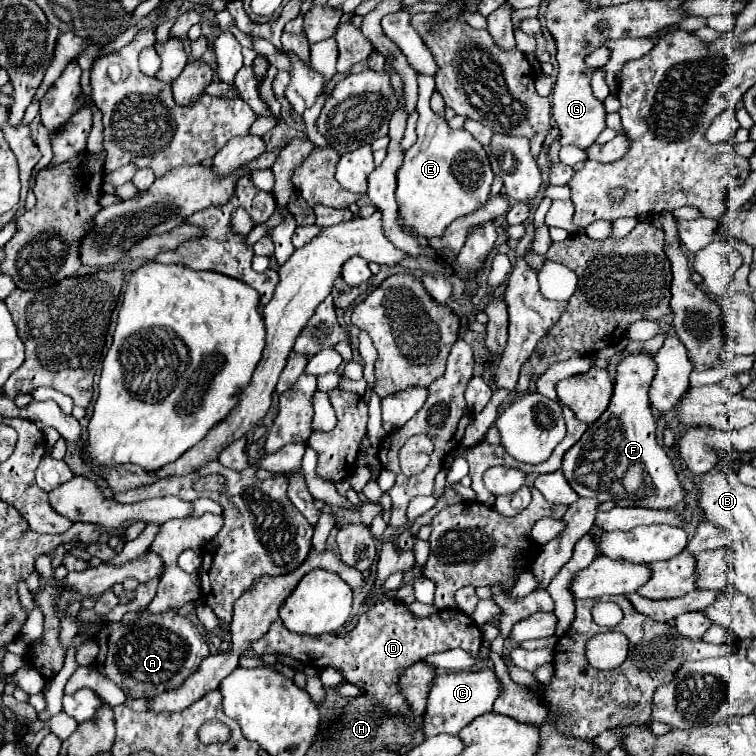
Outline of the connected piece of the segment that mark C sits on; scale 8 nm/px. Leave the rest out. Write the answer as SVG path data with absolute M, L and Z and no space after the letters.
M492 668L480 670L480 672L466 670L466 672L438 674L436 682L432 684L432 690L428 694L424 732L428 736L436 736L442 732L458 734L464 726L468 726L478 716L492 712L492 704L496 702L498 694L500 694L500 680Z

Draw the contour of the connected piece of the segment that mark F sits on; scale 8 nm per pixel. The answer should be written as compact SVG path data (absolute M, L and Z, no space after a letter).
M636 352L628 354L616 366L614 378L614 394L606 408L606 412L588 426L582 438L572 446L562 460L562 472L568 484L582 496L582 498L596 498L600 502L612 500L616 506L644 506L644 508L674 508L678 502L684 500L684 488L674 472L672 460L664 452L664 448L656 442L656 424L652 418L652 410L648 404L648 386L656 376L656 354L650 352Z

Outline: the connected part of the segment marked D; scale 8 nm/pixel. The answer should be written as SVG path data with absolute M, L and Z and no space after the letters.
M382 602L372 606L368 612L360 616L360 622L346 632L344 636L322 634L322 636L302 636L290 632L282 620L276 620L270 630L256 642L252 642L252 650L262 654L288 654L298 658L304 666L326 668L332 666L342 672L344 682L350 682L362 690L372 704L382 708L390 708L390 714L406 716L410 706L400 690L400 678L404 670L412 664L424 660L430 654L444 652L450 648L464 648L468 652L478 652L482 646L480 628L458 608L440 610L426 618L414 618L412 612L402 602Z

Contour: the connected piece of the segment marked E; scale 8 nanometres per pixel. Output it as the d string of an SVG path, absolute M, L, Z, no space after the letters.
M418 90L418 140L404 152L400 170L396 172L398 188L396 202L398 210L418 236L442 236L444 228L458 216L474 212L482 206L490 194L490 184L494 180L492 166L480 142L468 134L468 130L452 130L444 116L438 116L430 108L430 96L434 90Z

